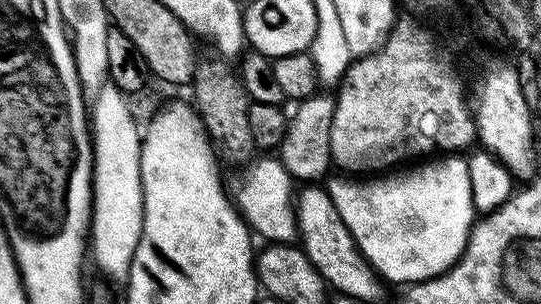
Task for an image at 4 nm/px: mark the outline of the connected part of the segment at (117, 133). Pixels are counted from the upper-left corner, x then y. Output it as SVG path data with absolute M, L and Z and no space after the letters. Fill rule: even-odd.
M105 84L91 108L93 139L93 216L91 219L91 258L97 261L106 279L124 283L129 277L135 248L143 232L145 205L141 183L142 131L129 111L126 95L118 86Z

